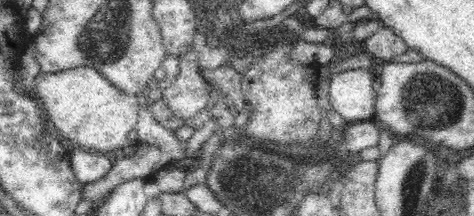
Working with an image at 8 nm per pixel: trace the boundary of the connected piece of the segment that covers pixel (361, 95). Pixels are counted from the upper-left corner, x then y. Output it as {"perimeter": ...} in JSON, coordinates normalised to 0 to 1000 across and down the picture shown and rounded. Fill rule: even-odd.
{"perimeter":[[[730,324],[698,352],[694,468],[736,569],[781,560],[793,519],[791,352],[785,324]]]}

